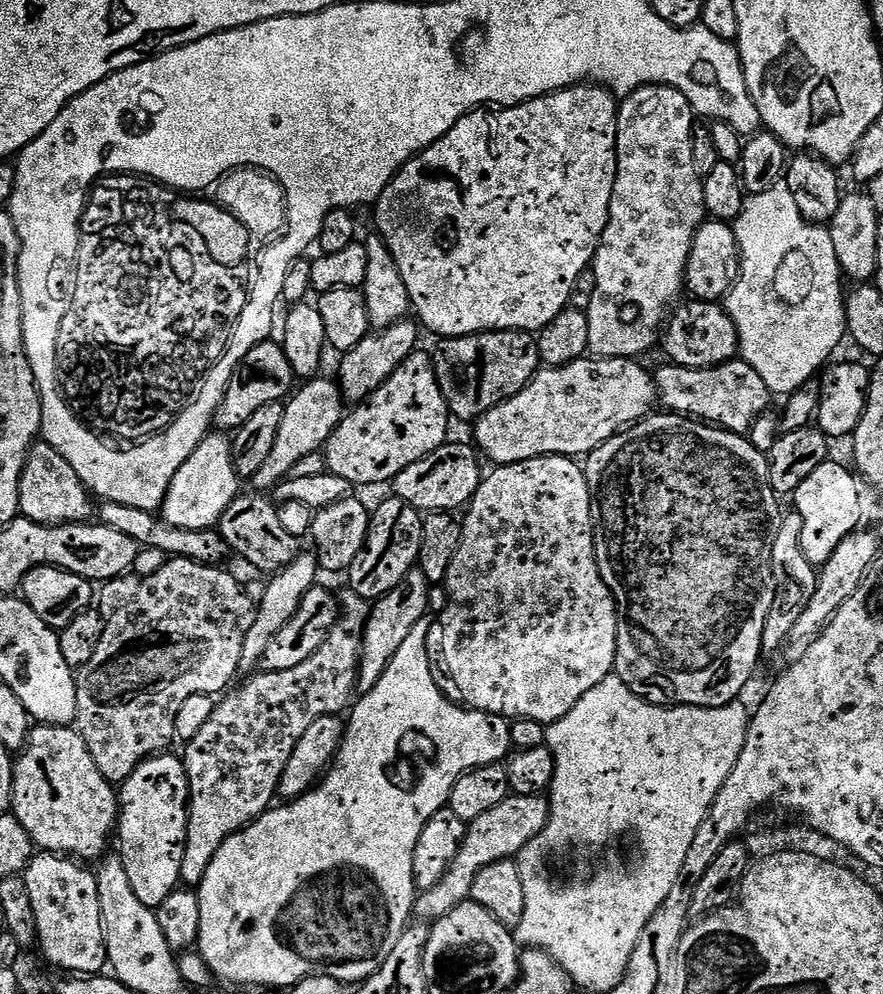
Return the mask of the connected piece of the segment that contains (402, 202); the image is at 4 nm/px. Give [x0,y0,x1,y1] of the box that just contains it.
[375,82,617,338]

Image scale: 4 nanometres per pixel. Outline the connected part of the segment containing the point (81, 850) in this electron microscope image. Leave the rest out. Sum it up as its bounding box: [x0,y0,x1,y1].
[11,726,118,862]

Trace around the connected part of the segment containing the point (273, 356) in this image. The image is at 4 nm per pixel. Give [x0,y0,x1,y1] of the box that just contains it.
[214,339,294,434]

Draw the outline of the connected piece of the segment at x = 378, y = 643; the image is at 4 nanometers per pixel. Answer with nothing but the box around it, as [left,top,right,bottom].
[356,570,430,693]

